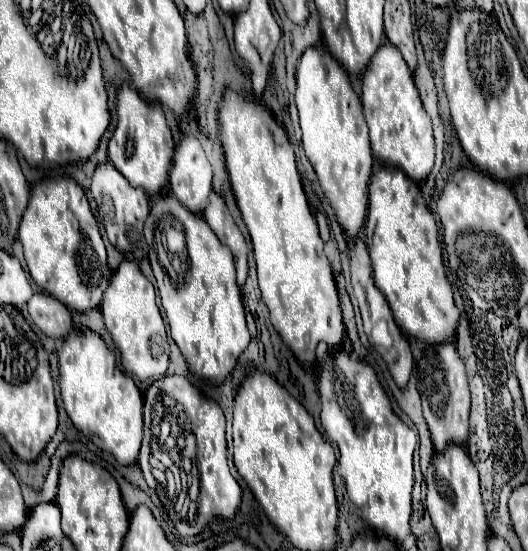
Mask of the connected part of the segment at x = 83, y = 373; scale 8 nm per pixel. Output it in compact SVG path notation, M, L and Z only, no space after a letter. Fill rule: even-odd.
M81 328L81 330L73 330L69 336L63 338L61 348L57 350L57 358L59 358L59 372L61 372L61 378L59 378L61 398L71 422L85 436L89 436L95 446L113 454L119 464L125 464L125 466L135 464L139 458L141 438L143 438L143 396L135 386L135 382L125 372L119 370L115 352L107 348L105 340L99 334L95 334L89 328Z

